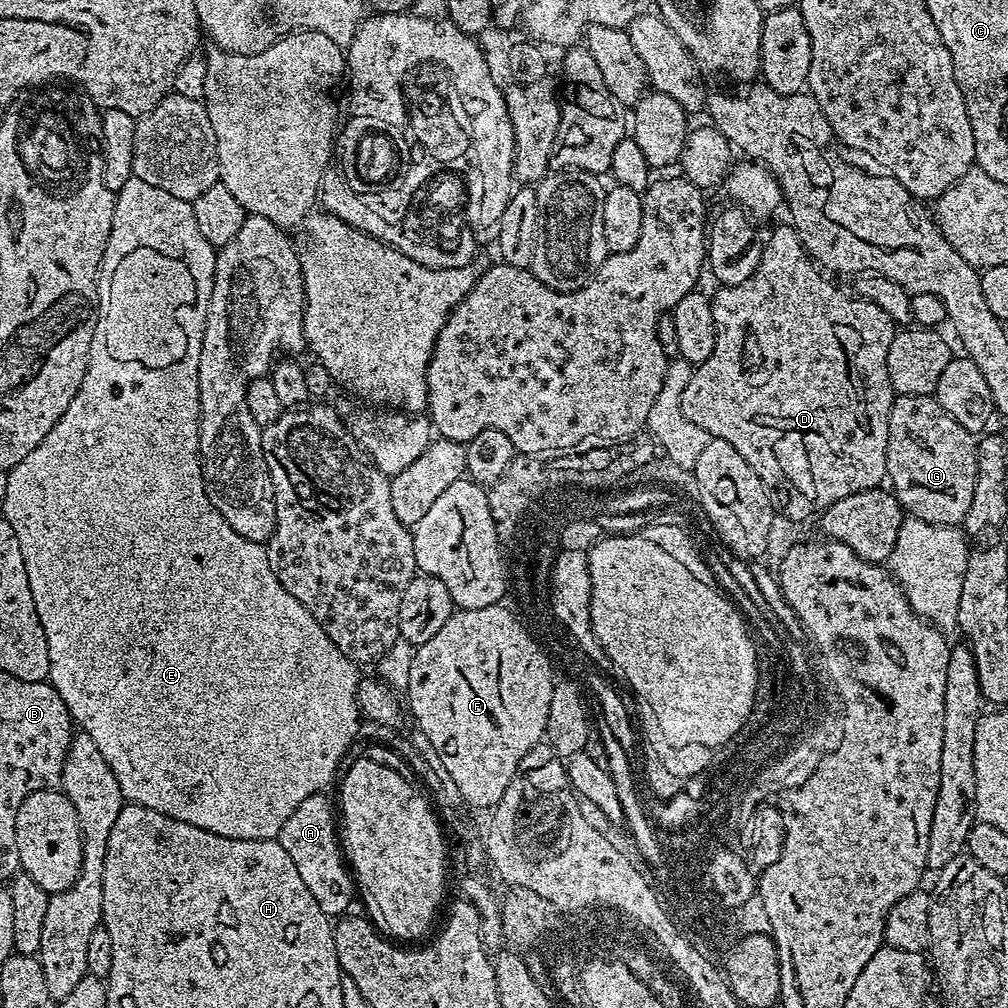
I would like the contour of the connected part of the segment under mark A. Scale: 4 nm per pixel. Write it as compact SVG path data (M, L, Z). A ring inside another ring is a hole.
M327 791L310 794L286 818L286 826L282 826L279 834L280 845L294 858L294 866L298 866L298 874L302 874L302 882L314 894L314 900L322 906L329 918L339 917L347 913L352 899L357 899L358 885L354 873L344 855L342 832L338 827L338 808L328 797Z

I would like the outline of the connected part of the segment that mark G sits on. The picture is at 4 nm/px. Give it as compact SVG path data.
M935 395L895 397L890 425L890 484L892 480L891 487L915 519L956 526L974 502L978 474L974 474L970 438L950 426L936 410L935 400Z

